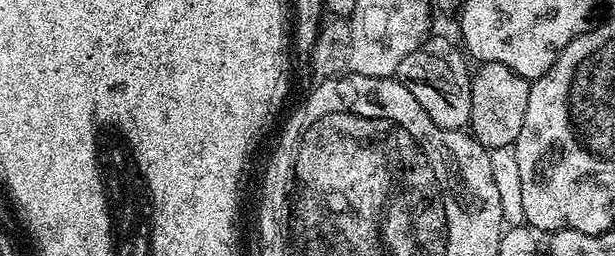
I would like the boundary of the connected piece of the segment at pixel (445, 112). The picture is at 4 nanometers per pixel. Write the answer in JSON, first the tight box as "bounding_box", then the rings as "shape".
{"bounding_box":[397,37,472,130],"shape":[[[433,37],[423,41],[412,55],[408,55],[408,59],[404,59],[404,63],[400,63],[397,80],[412,91],[412,99],[424,107],[437,125],[445,129],[465,130],[472,115],[471,66],[466,66],[467,58],[457,44],[454,46],[446,37]]]}

